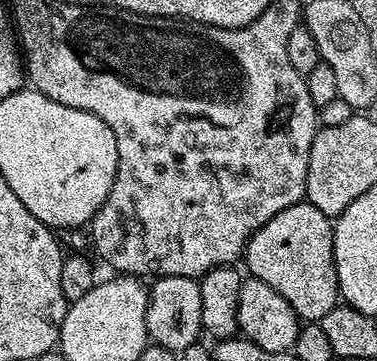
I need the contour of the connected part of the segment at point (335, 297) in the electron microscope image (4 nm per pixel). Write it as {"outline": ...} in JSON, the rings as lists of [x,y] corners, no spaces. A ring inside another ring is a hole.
{"outline":[[[302,201],[275,213],[245,246],[243,263],[249,266],[248,274],[263,281],[263,285],[271,285],[295,309],[298,320],[319,321],[339,305],[341,290],[335,269],[333,225],[330,216]]]}

